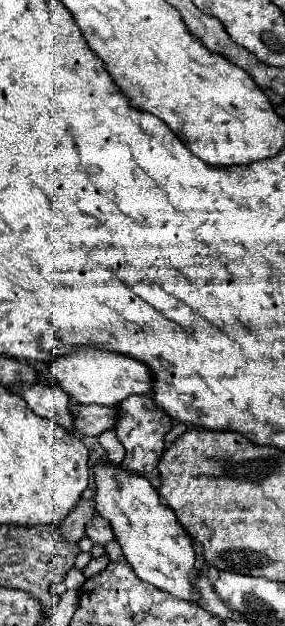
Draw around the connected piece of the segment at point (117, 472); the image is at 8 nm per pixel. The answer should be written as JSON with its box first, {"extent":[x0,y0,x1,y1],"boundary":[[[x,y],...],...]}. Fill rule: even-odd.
{"extent":[94,461,198,603],"boundary":[[[108,461],[94,465],[94,481],[96,511],[108,519],[114,537],[124,551],[124,559],[132,565],[134,573],[160,591],[194,603],[198,593],[192,587],[192,579],[198,575],[198,571],[194,569],[196,555],[192,539],[182,529],[170,507],[162,505],[152,483],[144,475],[130,473],[122,465],[112,465]]]}

